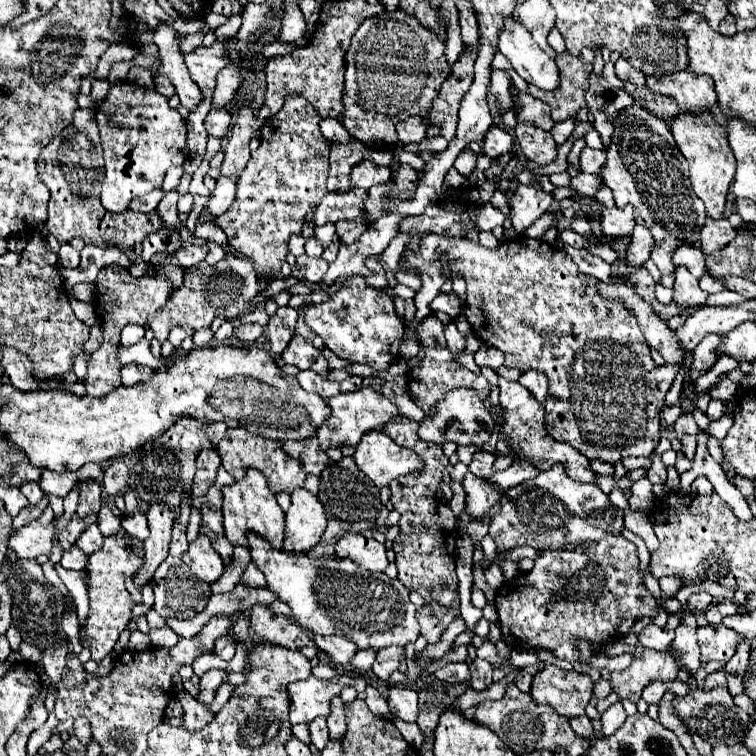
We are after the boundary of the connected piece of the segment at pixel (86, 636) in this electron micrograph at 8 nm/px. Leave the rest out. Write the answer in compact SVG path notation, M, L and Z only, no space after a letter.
M120 528L116 534L104 538L104 546L94 552L88 558L88 594L90 594L90 616L86 620L84 630L80 632L82 646L92 650L92 660L100 662L106 654L112 652L120 632L126 628L126 624L132 618L132 608L134 600L130 592L126 590L124 582L134 580L136 570L138 570L138 556L128 544L128 536L124 528Z

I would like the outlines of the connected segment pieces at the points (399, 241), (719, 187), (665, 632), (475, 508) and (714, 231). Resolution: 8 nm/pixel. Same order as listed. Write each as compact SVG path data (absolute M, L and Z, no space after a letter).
M398 233L396 237L390 242L386 250L378 256L378 260L385 263L390 270L395 272L398 267L398 262L401 257L401 253L404 250L404 246L409 242L410 234Z
M708 110L676 114L670 120L670 130L680 152L690 164L690 180L692 180L694 194L706 204L706 214L710 218L720 218L724 214L726 194L730 182L734 180L734 170L736 170L736 160L732 156L732 150L728 148L726 130L720 124L716 124L716 120Z
M646 626L640 634L638 634L638 640L644 648L652 648L652 650L668 650L668 646L672 644L674 640L674 630L668 630L666 626L664 628L658 628L658 626Z
M470 472L464 476L464 490L466 490L466 512L470 516L482 516L488 512L494 504L502 498L502 488L496 488L496 484L490 484L484 478L472 476Z
M706 218L706 224L702 226L700 232L700 242L702 242L702 252L710 254L712 250L720 250L722 244L728 244L734 236L734 228L730 226L728 218L720 218L720 220L710 220Z

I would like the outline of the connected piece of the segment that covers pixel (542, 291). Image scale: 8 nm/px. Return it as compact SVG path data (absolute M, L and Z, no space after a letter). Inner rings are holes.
M428 234L424 236L424 240L420 242L420 250L416 252L404 252L402 258L408 260L408 264L412 264L412 268L418 268L420 270L420 280L422 280L422 288L416 292L414 296L414 302L416 302L416 316L412 320L412 328L416 328L416 324L432 314L430 310L430 302L439 294L439 288L448 280L448 276L452 278L456 272L464 278L468 290L466 290L466 304L464 304L464 314L468 318L468 322L472 324L474 332L478 334L478 338L482 338L486 344L492 344L494 348L502 350L504 356L506 356L506 362L504 366L508 368L518 368L522 372L526 370L540 370L548 376L548 382L550 382L550 388L548 388L548 398L544 402L546 406L546 430L548 434L554 438L554 440L562 440L562 442L570 442L574 448L578 448L578 452L582 452L586 458L600 458L604 462L618 462L626 456L650 456L660 440L660 412L664 410L664 396L668 392L668 388L672 386L676 374L684 368L686 362L678 362L678 364L654 364L652 356L650 356L650 348L648 344L644 342L642 338L642 332L636 324L636 318L632 316L632 312L628 312L628 308L624 308L620 302L610 302L610 300L602 300L600 296L596 296L596 278L592 276L586 276L578 270L578 266L570 260L570 256L566 256L562 250L550 246L548 242L544 240L532 240L532 238L516 238L516 240L508 240L508 242L500 242L494 250L488 250L480 244L474 244L466 238L446 238L446 236L436 236L436 234ZM440 256L448 256L446 258L446 268L442 266L440 262Z

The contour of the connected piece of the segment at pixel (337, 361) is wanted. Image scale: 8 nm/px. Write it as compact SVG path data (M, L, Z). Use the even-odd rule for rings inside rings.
M325 347L322 350L322 354L325 357L325 359L328 361L329 366L332 369L342 369L346 368L346 366L349 366L350 363L346 360L342 360L341 358L338 358L329 348Z

